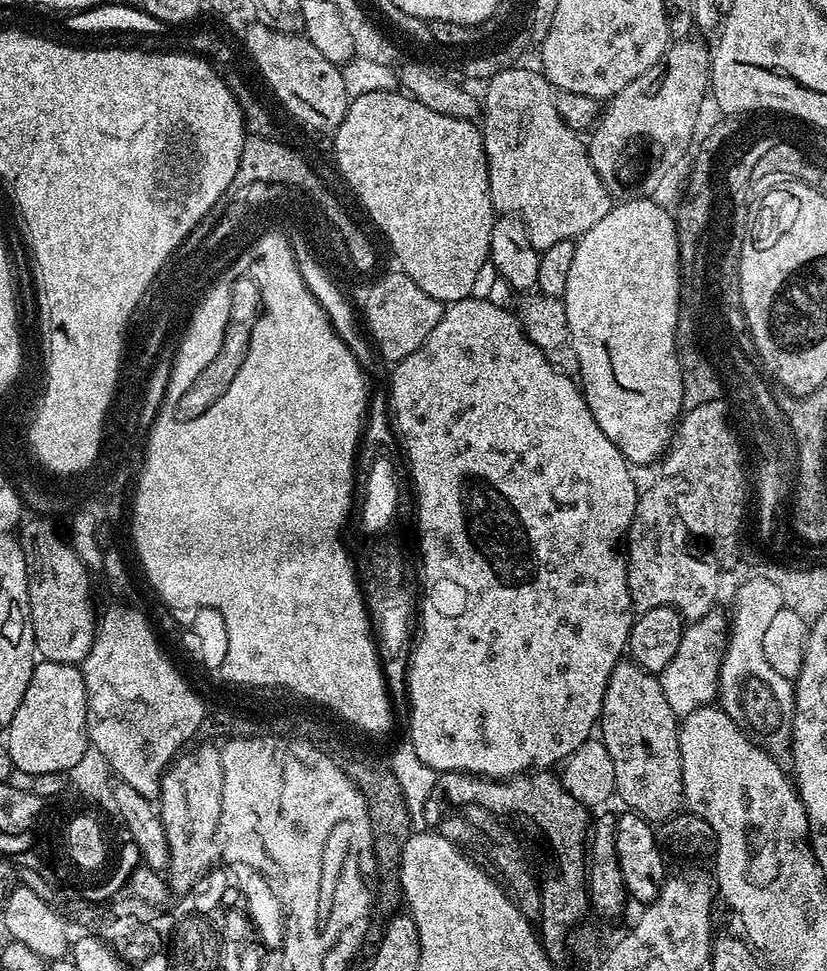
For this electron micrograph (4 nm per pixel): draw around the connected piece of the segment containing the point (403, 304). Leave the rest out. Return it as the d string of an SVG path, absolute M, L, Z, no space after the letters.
M404 273L397 276L391 275L388 280L383 279L373 289L368 299L368 310L362 314L363 323L364 321L368 323L367 331L370 336L372 331L371 339L374 341L379 359L381 356L384 360L399 362L414 354L414 350L418 350L418 346L422 346L422 342L430 338L430 330L438 326L445 307L441 300L430 298L430 294L422 290L422 286L415 284Z

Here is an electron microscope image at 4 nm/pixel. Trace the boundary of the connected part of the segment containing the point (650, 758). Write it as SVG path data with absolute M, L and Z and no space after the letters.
M621 660L617 663L614 670L611 672L610 681L607 682L606 686L606 694L603 696L603 708L600 711L600 718L598 721L598 734L603 744L606 746L606 750L610 753L611 761L614 762L615 793L617 797L619 798L620 796L621 800L625 803L624 806L654 824L661 823L668 820L669 817L677 815L677 812L683 805L684 795L684 783L681 780L679 723L678 717L673 714L670 704L666 701L665 694L662 693L659 677L645 671L644 668L638 667L630 660Z

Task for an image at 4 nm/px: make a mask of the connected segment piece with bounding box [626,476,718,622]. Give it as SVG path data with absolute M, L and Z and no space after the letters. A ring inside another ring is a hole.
M672 476L672 482L666 482L662 478L662 486L656 485L656 490L646 494L646 498L638 498L642 501L642 506L636 506L636 509L640 511L638 522L632 522L634 530L628 530L626 537L628 585L630 586L632 607L637 613L649 612L655 608L673 608L673 610L680 613L685 621L691 622L693 620L701 620L708 612L713 611L717 607L718 600L692 598L692 590L686 590L686 582L676 582L676 578L668 578L666 576L668 574L668 566L664 562L654 562L654 546L656 546L654 544L654 538L656 538L654 518L660 520L662 514L668 516L668 512L672 512L672 508L674 508L672 498L676 494L678 494L680 501L686 502L686 494L694 494L693 481L679 480L678 477Z

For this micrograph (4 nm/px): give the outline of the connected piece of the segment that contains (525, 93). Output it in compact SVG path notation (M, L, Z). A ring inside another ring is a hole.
M526 67L503 69L487 81L488 89L484 96L482 94L482 131L493 209L500 214L517 216L526 226L532 245L543 250L554 246L554 242L584 236L590 226L606 218L614 206L614 200L608 195L606 186L590 162L585 141L559 116L555 106L556 93L544 79L543 71Z

